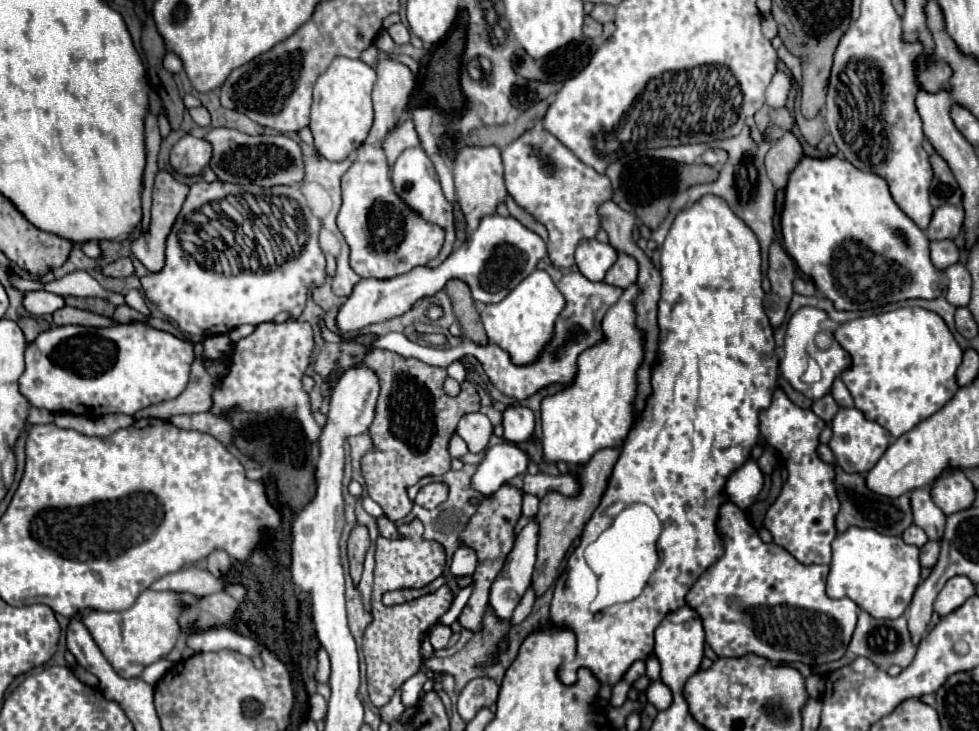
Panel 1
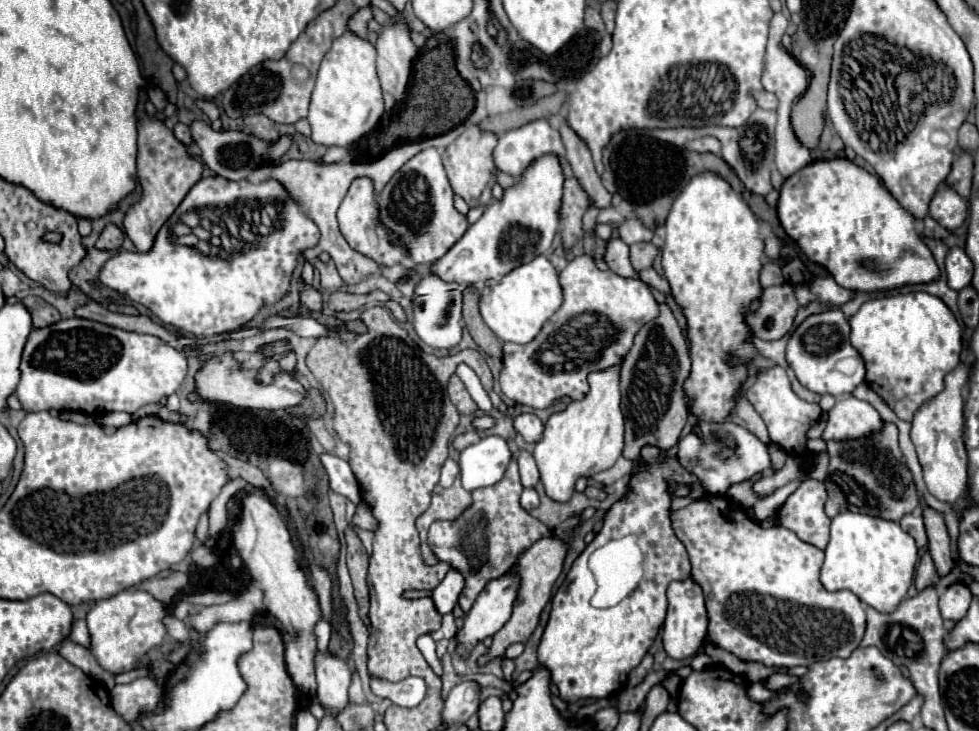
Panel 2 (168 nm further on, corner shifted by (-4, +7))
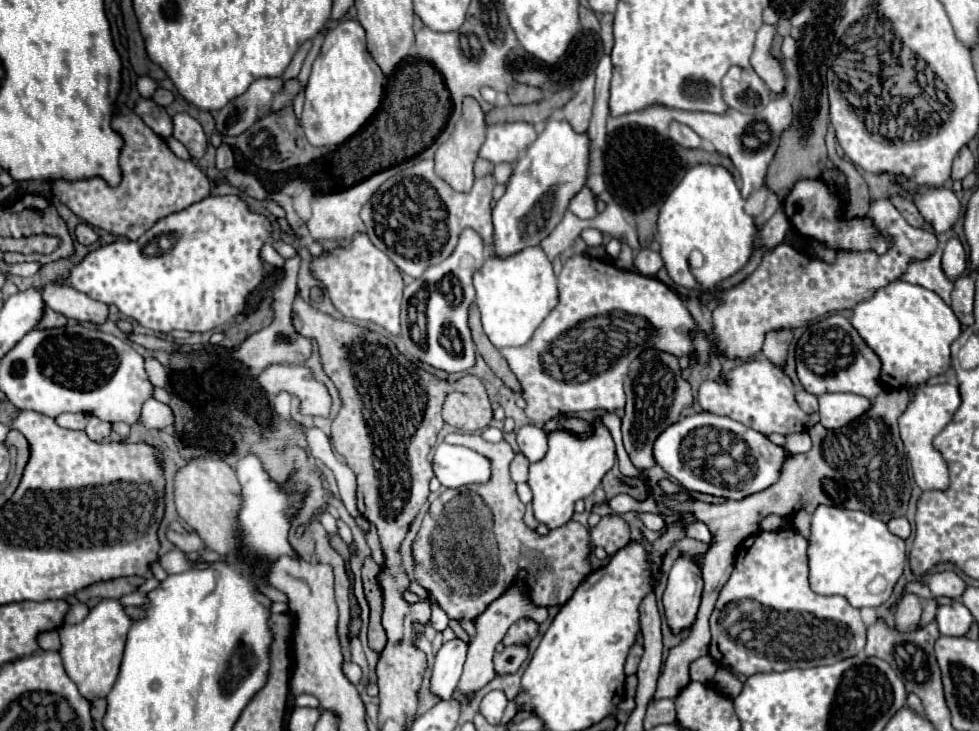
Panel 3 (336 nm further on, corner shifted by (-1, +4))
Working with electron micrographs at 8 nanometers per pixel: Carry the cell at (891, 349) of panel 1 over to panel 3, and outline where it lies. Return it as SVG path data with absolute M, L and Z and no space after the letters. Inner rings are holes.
M894 280L888 286L876 290L872 298L858 302L850 322L860 332L864 342L880 356L882 384L886 388L910 388L914 384L928 382L932 376L944 374L950 368L950 344L960 336L962 330L952 308L936 292L904 280Z

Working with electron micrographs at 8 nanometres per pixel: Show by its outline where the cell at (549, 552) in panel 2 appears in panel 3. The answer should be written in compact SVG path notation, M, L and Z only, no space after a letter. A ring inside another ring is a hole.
M522 572L520 578L518 578L518 582L516 582L516 586L510 588L506 594L502 594L498 600L494 600L494 602L486 608L486 612L480 614L480 616L476 618L476 622L474 622L476 634L474 634L474 638L468 642L468 654L466 654L466 662L464 662L464 672L462 672L462 678L460 678L460 682L458 682L458 692L460 692L462 696L466 696L468 700L470 700L480 688L484 688L488 682L494 680L496 672L494 672L492 656L494 656L494 652L496 652L496 644L502 642L506 630L508 630L518 618L524 618L524 616L534 618L538 624L546 622L546 618L548 618L548 610L534 606L534 604L530 602L530 598L524 594L524 586L522 586L524 576L526 576L526 574Z

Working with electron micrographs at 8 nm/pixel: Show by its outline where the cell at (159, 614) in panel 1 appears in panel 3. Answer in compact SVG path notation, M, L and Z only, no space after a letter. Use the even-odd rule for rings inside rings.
M102 600L80 624L64 624L58 628L60 656L66 674L72 678L72 682L76 682L80 694L88 698L88 702L94 702L96 698L106 698L112 690L124 652L124 638L130 624L132 620L124 614L124 608L118 600Z

